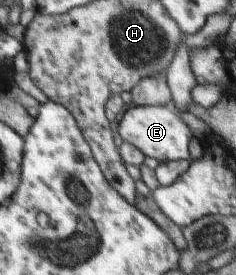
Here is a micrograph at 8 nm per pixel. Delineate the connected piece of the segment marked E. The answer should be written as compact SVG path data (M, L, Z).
M130 105L122 119L118 119L115 132L120 135L122 141L139 149L144 157L152 157L160 163L188 159L188 145L194 139L192 129L178 115L178 111L170 106Z

